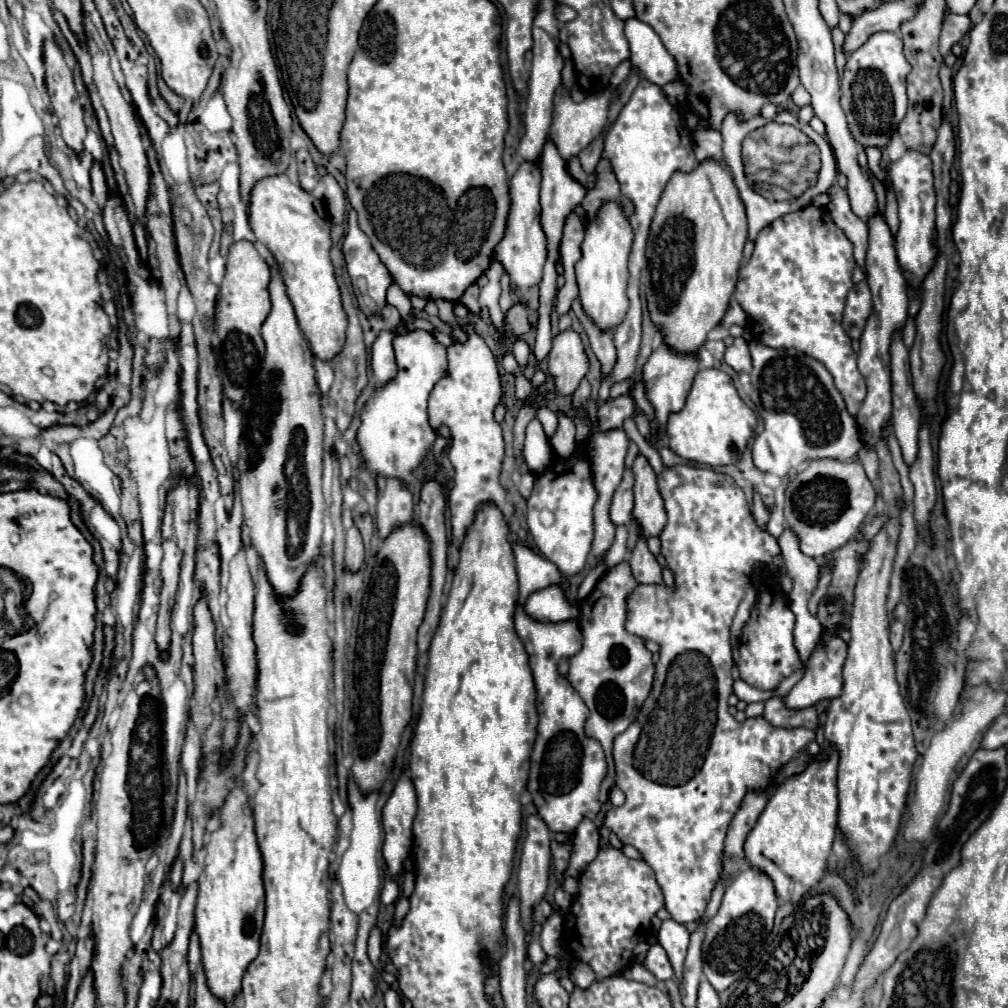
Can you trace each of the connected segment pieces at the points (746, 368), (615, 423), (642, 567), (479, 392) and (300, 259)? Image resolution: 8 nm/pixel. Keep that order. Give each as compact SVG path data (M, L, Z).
M736 338L732 346L726 348L726 364L732 368L740 368L738 372L750 372L752 370L752 358L748 350L748 342L744 338Z
M630 396L610 398L598 408L598 432L608 432L612 428L622 428L624 420L634 414L634 400Z
M644 538L638 540L638 544L632 552L630 568L632 568L636 582L640 582L640 584L664 584L662 582L662 568L656 562L656 558L652 556L652 552L648 550Z
M470 322L466 324L466 334L466 344L452 344L448 348L448 374L440 382L436 382L436 388L432 390L428 402L430 424L446 424L452 432L452 446L448 450L448 458L456 470L456 484L448 494L448 506L452 536L458 548L482 504L492 502L494 506L498 506L508 524L514 516L514 506L506 500L506 490L498 482L504 458L504 438L500 424L494 420L494 408L502 398L496 358Z
M286 174L258 180L250 192L248 222L258 242L262 242L276 260L278 272L286 284L298 324L310 342L312 352L330 360L342 350L348 318L342 308L334 266L330 262L330 220L320 200L312 198Z

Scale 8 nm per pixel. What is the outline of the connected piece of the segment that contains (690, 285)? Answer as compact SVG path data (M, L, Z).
M706 160L698 164L690 174L676 172L664 188L664 194L656 206L656 214L650 228L646 258L648 258L648 284L646 300L648 312L654 326L662 332L664 342L672 352L678 354L698 354L706 342L706 336L716 328L726 310L730 296L738 280L738 268L742 260L742 248L748 240L748 224L744 204L740 200L738 188L734 186L732 174L722 162Z

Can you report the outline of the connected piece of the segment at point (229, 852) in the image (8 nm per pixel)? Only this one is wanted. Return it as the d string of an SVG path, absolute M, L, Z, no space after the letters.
M238 784L220 808L222 828L210 834L206 844L204 870L198 878L198 900L194 908L194 932L200 938L202 966L208 988L224 1000L234 1002L242 992L242 976L248 964L258 956L260 932L264 922L264 884L262 854L256 844L252 810Z

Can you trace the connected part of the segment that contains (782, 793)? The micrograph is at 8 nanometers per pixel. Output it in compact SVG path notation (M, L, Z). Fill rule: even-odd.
M832 752L826 762L814 760L802 774L784 780L772 792L756 826L746 836L744 856L748 864L768 874L780 902L800 902L826 874L826 862L836 836L836 768L838 756ZM786 878L792 878L798 886L786 886Z

